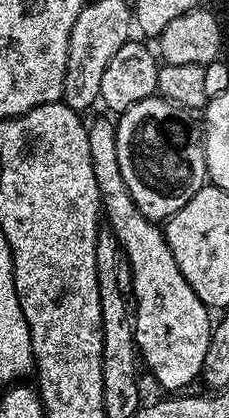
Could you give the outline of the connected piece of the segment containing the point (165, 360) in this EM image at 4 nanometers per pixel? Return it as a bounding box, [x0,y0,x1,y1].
[88,118,212,392]

